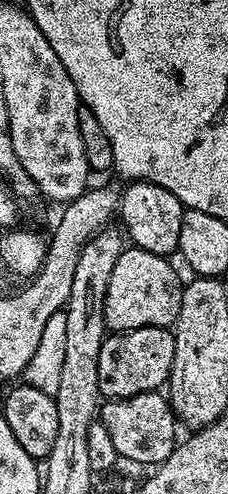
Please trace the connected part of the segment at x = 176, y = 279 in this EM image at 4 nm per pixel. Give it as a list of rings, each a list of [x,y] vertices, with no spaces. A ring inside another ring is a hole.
[[[127,246],[116,257],[108,293],[104,293],[104,321],[111,332],[131,331],[145,327],[173,328],[182,304],[184,279],[165,255],[148,253],[148,249]]]

